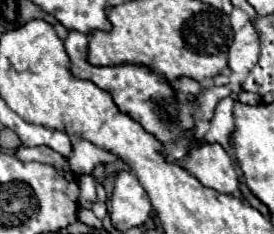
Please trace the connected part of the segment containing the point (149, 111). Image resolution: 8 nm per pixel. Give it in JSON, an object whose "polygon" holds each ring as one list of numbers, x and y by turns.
{"polygon":[[70,32,68,38,64,40,66,52,72,60,72,72,78,78,86,78,92,80,96,86,100,86,102,90,110,92,114,96,114,102,118,104,118,108,122,112,126,112,130,118,138,120,150,134,154,134,158,140,178,140,180,134,184,134,184,126,178,122,178,114,182,110,182,114,186,114,188,106,182,104,176,96,174,90,168,86,166,78,150,72,144,66,136,66,136,64,121,64,117,66,92,66,88,62,88,36,82,32]]}

